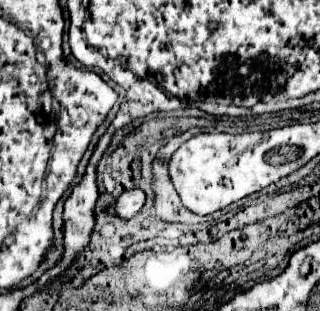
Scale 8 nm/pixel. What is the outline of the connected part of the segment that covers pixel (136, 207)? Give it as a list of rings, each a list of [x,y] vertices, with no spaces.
[[[130,189],[120,195],[116,203],[116,215],[130,219],[144,207],[144,201],[146,201],[146,193],[142,189]]]

